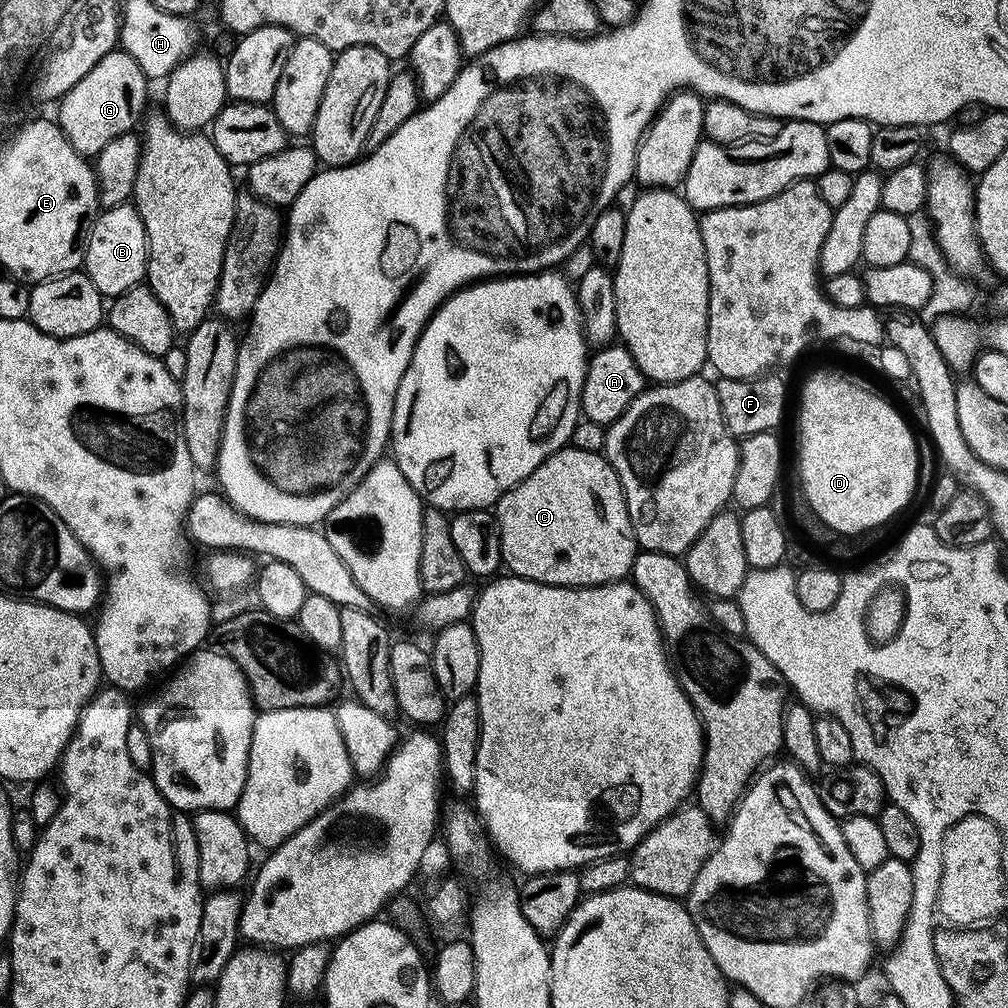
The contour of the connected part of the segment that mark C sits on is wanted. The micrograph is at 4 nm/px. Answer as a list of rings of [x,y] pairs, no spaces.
[[[565,446],[494,505],[503,567],[513,576],[559,588],[615,584],[631,573],[638,545],[624,491],[603,455]]]

